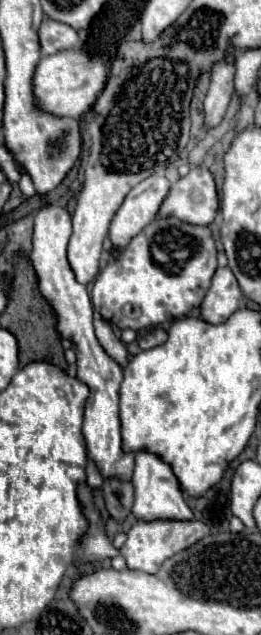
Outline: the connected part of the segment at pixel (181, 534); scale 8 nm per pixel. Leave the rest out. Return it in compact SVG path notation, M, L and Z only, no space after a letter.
M154 519L154 521L136 521L132 529L128 531L128 539L120 549L120 555L124 555L126 565L136 571L144 573L156 573L160 565L170 559L170 555L176 555L178 551L184 551L186 547L194 545L198 539L210 535L210 527L204 521L190 519L190 521L174 521L174 519Z

